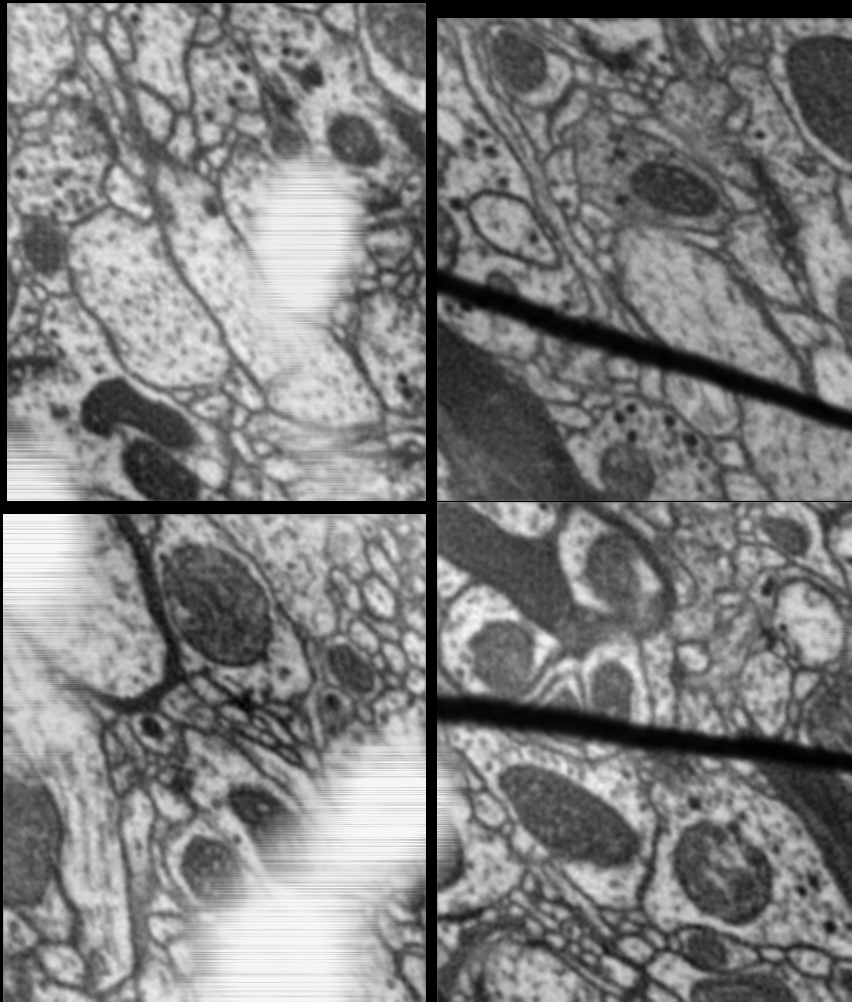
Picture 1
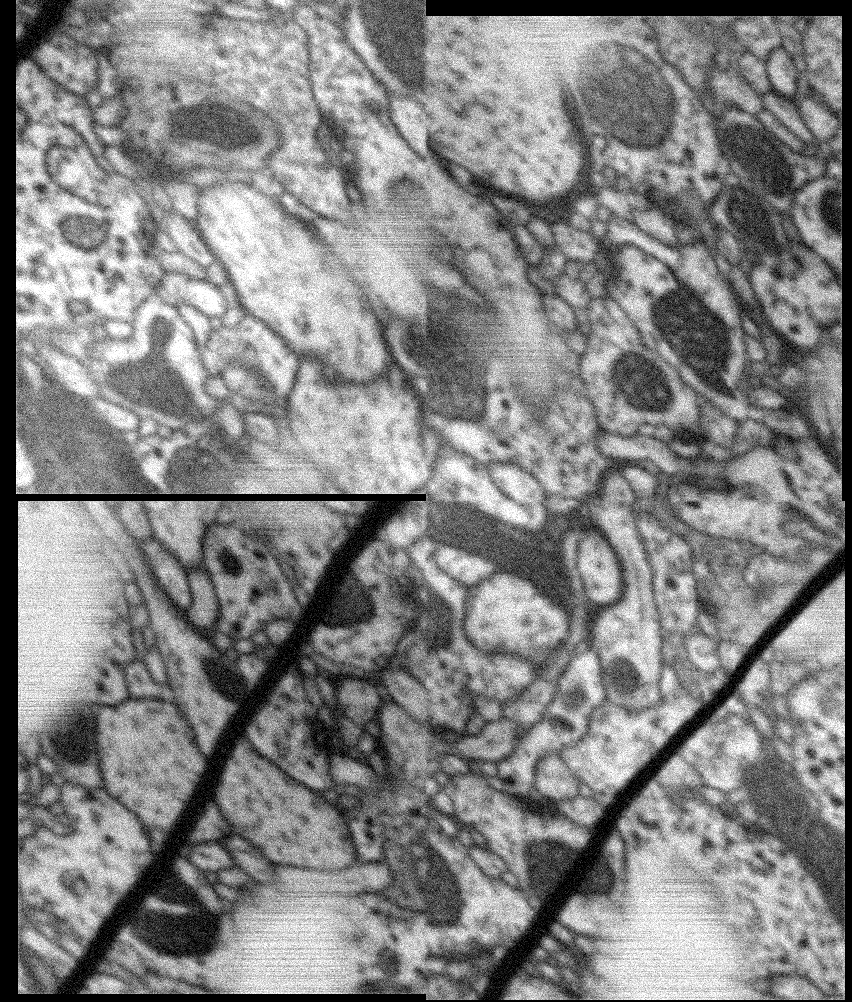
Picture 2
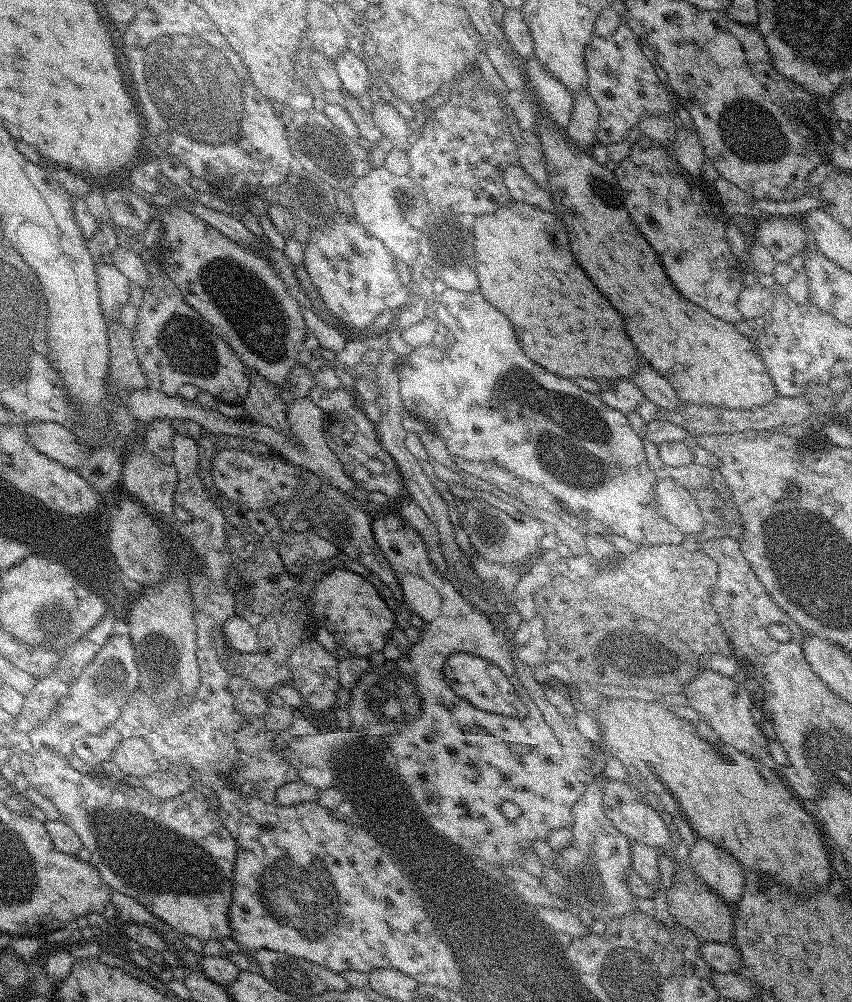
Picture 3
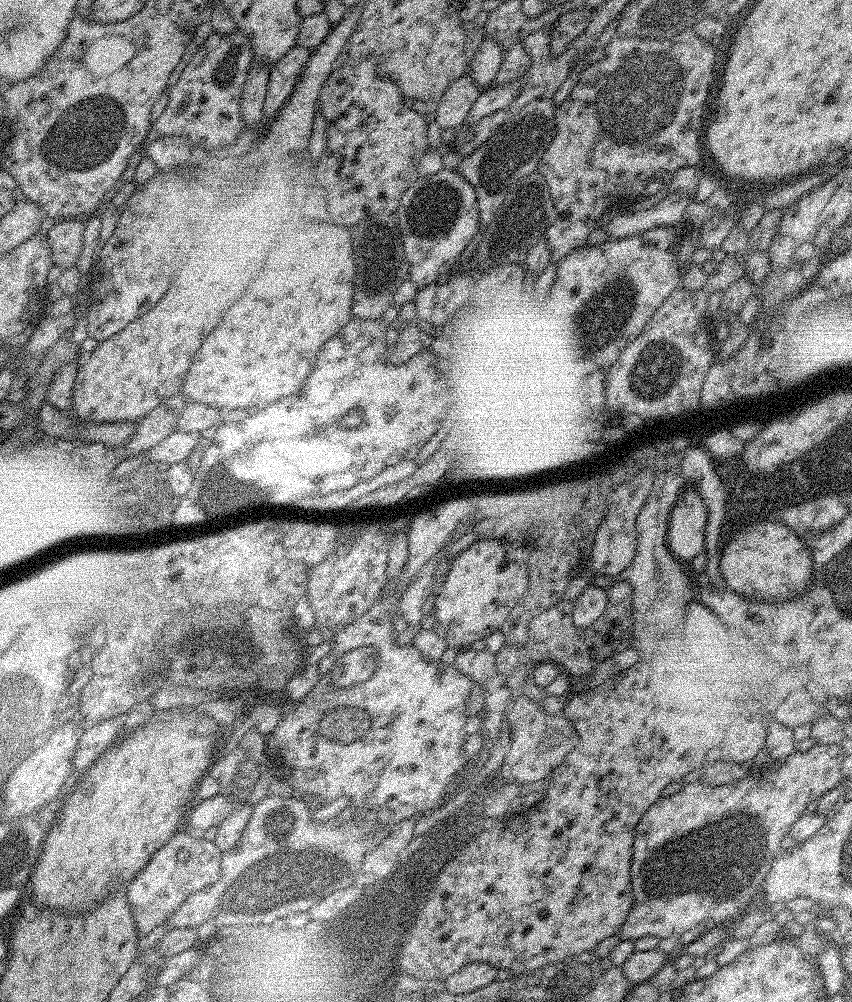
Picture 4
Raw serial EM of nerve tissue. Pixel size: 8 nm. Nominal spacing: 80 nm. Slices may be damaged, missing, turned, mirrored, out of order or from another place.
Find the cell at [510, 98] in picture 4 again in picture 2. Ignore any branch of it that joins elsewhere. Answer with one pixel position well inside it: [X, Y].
[782, 108]

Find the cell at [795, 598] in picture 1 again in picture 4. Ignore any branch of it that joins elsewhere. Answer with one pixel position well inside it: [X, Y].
[479, 589]

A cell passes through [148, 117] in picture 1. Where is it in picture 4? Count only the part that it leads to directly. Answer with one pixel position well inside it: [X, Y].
[283, 76]

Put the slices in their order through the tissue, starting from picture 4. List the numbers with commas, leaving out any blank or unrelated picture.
4, 2, 3, 1

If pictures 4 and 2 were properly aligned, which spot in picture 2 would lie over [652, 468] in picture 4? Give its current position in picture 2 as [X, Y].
[635, 522]

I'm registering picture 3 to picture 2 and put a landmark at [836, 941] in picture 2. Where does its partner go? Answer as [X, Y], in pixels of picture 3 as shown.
[436, 935]

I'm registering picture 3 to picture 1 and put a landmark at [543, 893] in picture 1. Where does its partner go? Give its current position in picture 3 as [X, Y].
[121, 916]

